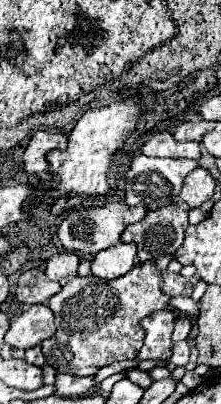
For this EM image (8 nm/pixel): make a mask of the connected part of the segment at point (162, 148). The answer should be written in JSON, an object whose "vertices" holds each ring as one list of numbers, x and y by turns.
{"vertices":[[169,132,153,134,143,146,141,154,157,156,157,158,191,158,199,160,199,142,177,142]]}

